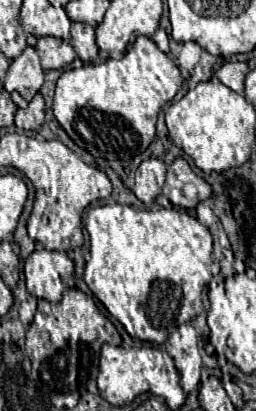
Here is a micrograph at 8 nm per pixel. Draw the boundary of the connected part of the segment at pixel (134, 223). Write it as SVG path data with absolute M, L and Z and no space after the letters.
M106 204L90 208L84 226L90 234L90 260L84 268L84 282L106 310L122 322L132 338L162 344L176 326L202 314L202 290L212 278L212 236L194 216L174 208L154 212Z

